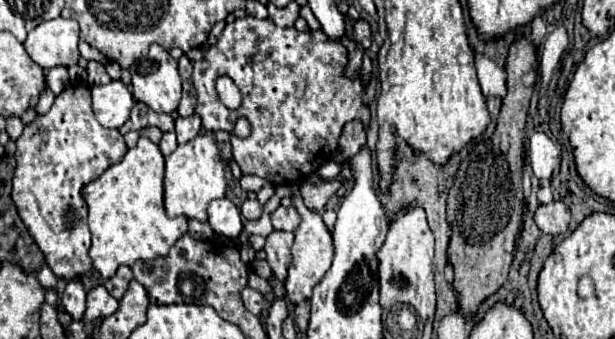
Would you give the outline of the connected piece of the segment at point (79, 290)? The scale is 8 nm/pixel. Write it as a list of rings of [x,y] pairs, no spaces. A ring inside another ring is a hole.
[[[73,278],[67,282],[65,292],[61,296],[61,304],[63,308],[73,316],[73,320],[81,320],[83,312],[85,312],[85,288],[83,282],[79,278]]]

